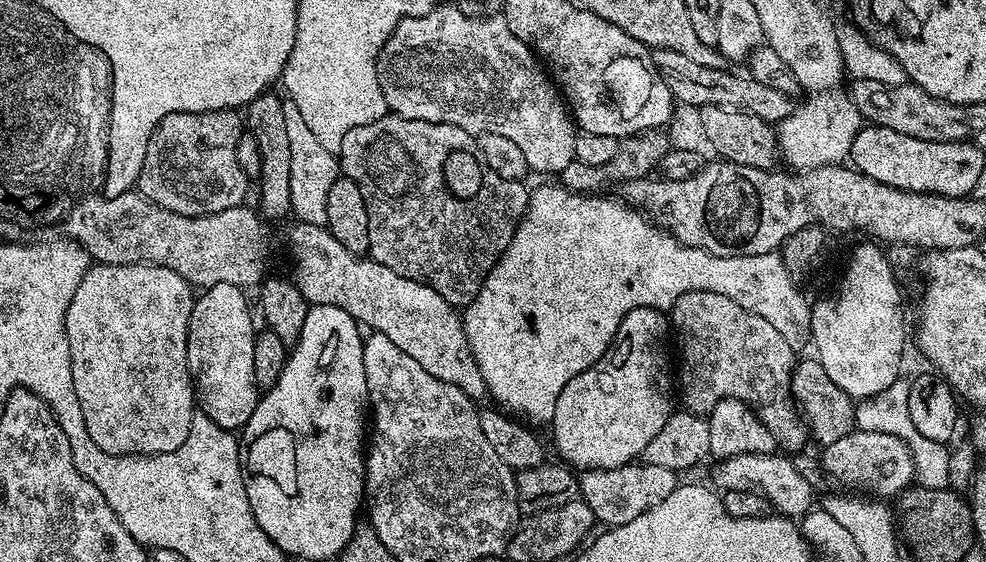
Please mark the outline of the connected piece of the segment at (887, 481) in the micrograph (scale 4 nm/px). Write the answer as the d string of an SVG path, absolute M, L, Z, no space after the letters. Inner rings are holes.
M853 430L846 438L838 438L838 442L823 445L824 468L836 480L844 484L857 484L860 488L873 488L880 498L895 498L901 492L913 487L914 458L902 442L894 434L878 434L877 432L861 432Z

